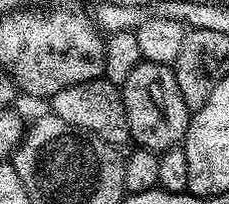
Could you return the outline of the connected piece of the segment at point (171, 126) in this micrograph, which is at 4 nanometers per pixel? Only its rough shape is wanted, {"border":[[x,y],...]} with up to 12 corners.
{"border":[[141,60],[120,88],[130,141],[161,155],[192,111],[170,65]]}

